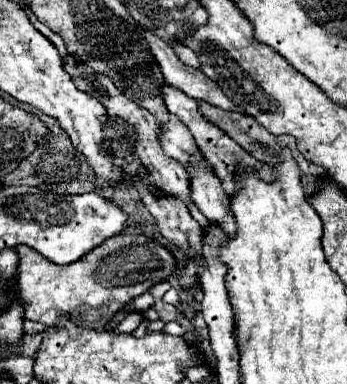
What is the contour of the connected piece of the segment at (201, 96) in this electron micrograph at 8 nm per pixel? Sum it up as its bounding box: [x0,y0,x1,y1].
[144,32,244,114]

